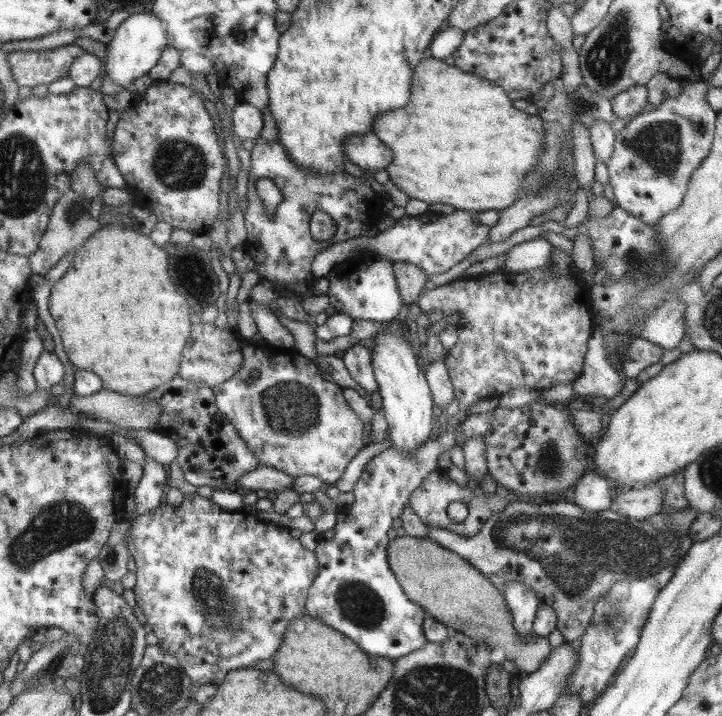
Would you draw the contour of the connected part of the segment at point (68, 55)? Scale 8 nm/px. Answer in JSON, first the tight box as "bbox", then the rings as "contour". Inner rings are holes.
{"bbox":[9,43,86,88],"contour":[[[73,43],[39,52],[12,52],[9,63],[20,86],[35,88],[39,84],[53,84],[70,74],[70,68],[86,52]]]}

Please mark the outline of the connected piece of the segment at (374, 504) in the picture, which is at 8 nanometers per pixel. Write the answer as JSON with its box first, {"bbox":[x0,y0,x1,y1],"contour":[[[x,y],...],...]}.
{"bbox":[307,438,450,659],"contour":[[[438,438],[429,440],[414,448],[412,453],[401,453],[397,449],[388,448],[373,456],[361,472],[351,492],[354,500],[347,506],[345,514],[338,510],[334,527],[327,532],[317,534],[317,546],[314,549],[320,570],[316,580],[308,591],[307,609],[309,616],[320,620],[329,628],[344,633],[354,641],[366,654],[381,656],[387,659],[399,659],[424,646],[423,622],[427,614],[424,609],[413,602],[400,587],[399,581],[387,568],[387,530],[391,528],[393,518],[402,515],[402,510],[409,503],[410,495],[425,478],[437,469],[436,463],[443,447],[448,446],[450,439]]]}

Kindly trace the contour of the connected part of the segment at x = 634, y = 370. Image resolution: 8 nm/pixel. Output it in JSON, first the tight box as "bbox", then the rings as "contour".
{"bbox":[621,337,663,379],"contour":[[[632,337],[633,342],[629,344],[622,356],[621,370],[627,379],[633,379],[639,375],[644,368],[659,362],[663,349],[651,341],[642,339],[641,337]]]}

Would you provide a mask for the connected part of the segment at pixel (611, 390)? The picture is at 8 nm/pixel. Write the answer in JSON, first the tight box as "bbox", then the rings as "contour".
{"bbox":[572,327,623,401],"contour":[[[593,327],[588,340],[588,352],[584,356],[584,366],[580,378],[572,382],[574,396],[597,396],[605,401],[615,399],[622,389],[623,380],[607,361],[600,329]]]}

